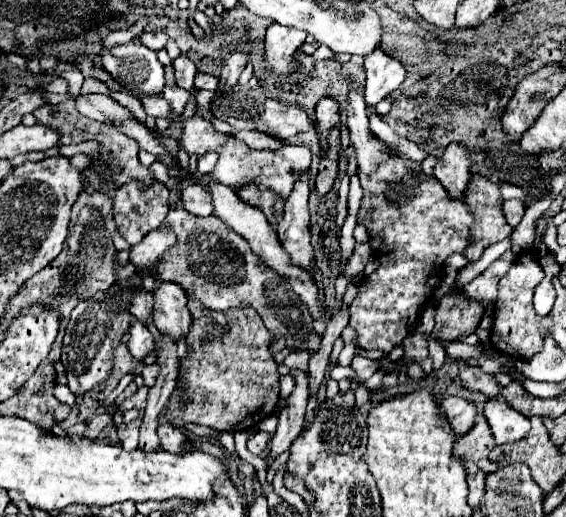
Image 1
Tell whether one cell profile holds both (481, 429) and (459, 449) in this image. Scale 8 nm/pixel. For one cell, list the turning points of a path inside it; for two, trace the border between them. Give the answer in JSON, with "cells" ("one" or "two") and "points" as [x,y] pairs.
{"cells":"one","points":[[470,439]]}

